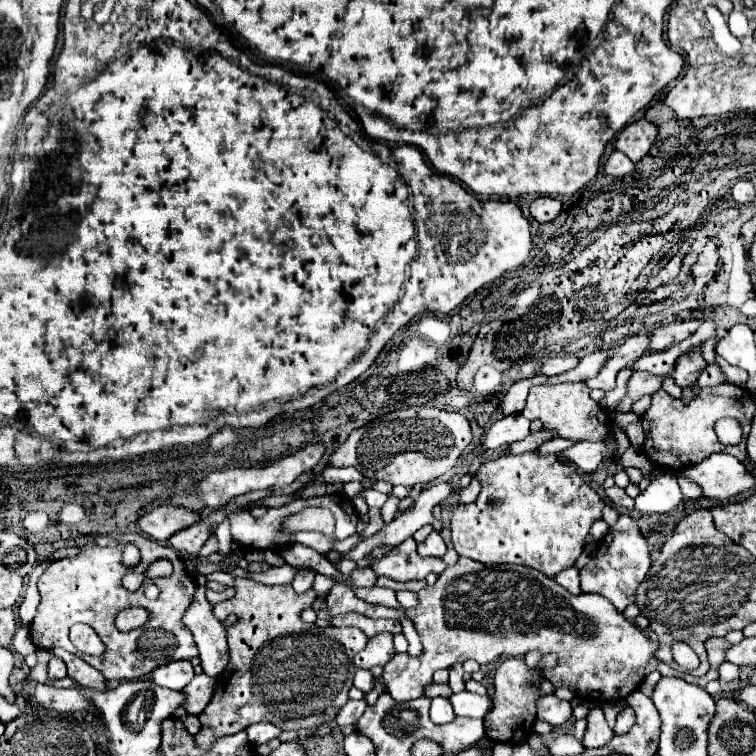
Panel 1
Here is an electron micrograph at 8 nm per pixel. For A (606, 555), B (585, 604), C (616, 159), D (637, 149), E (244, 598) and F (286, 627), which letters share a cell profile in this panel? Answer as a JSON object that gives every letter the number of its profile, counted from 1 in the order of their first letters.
{"A":1,"B":2,"C":3,"D":4,"E":5,"F":5}

